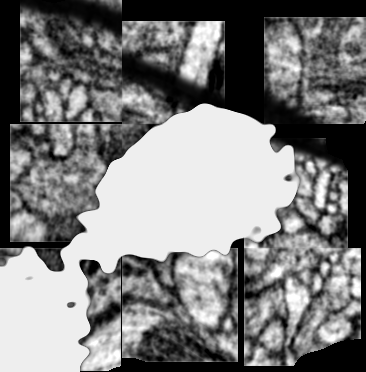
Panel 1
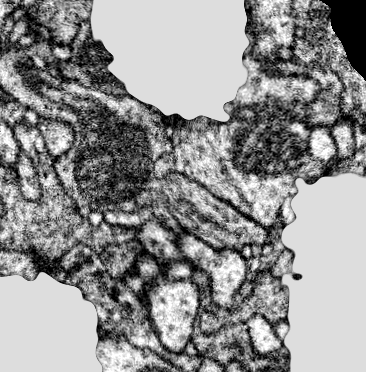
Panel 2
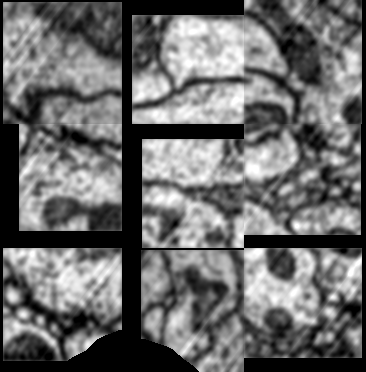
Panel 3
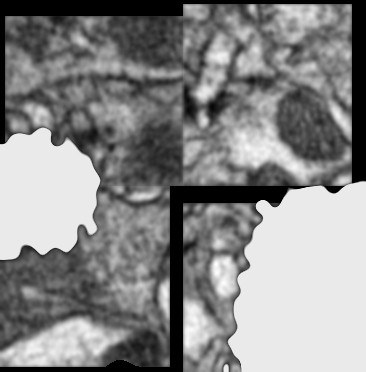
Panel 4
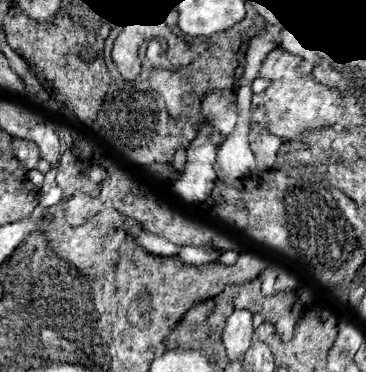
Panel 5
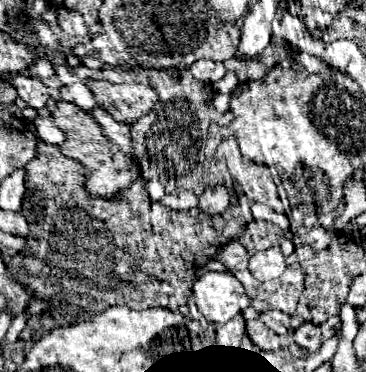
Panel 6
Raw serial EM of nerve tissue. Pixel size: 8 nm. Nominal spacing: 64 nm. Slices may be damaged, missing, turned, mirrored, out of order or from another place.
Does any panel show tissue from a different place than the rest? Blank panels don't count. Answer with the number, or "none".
3

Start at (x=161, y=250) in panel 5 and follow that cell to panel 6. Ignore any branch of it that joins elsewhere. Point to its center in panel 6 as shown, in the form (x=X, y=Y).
(x=177, y=200)

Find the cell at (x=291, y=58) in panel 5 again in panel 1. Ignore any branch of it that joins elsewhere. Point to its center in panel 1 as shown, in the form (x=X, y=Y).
(x=278, y=77)

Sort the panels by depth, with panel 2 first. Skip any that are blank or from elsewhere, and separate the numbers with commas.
2, 1, 6, 4, 5

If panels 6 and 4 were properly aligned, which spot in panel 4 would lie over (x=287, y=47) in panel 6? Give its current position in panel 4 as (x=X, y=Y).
(x=257, y=62)

